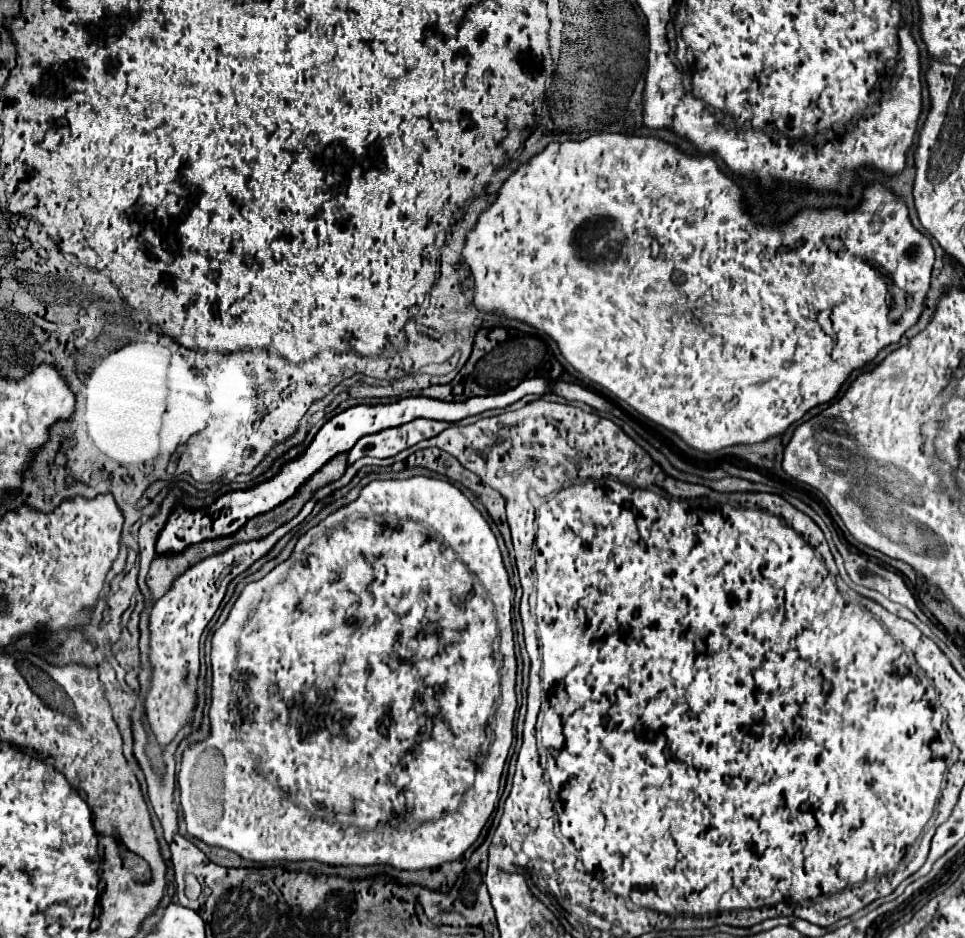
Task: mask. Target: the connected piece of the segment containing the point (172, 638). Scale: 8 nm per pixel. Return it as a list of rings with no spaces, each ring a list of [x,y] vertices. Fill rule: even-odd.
[[[312,495],[294,519],[280,525],[270,535],[254,541],[236,543],[220,553],[214,553],[212,557],[204,557],[204,561],[198,561],[196,565],[186,569],[180,577],[176,577],[176,581],[172,583],[172,589],[168,589],[168,593],[164,593],[164,597],[156,601],[150,615],[150,631],[152,631],[150,659],[152,659],[154,675],[152,675],[152,689],[146,697],[146,707],[148,707],[148,719],[152,725],[152,731],[160,745],[170,743],[172,737],[178,733],[178,729],[182,729],[190,721],[192,707],[196,703],[196,677],[200,669],[198,643],[204,627],[216,613],[228,583],[236,575],[246,571],[256,559],[266,555],[282,535],[286,535],[292,527],[302,523],[310,515],[314,505],[316,505],[316,497]]]

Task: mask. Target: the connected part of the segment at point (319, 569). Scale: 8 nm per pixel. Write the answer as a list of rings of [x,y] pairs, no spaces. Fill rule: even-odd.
[[[416,475],[410,479],[386,479],[386,481],[370,481],[368,485],[362,487],[360,497],[346,507],[340,507],[338,511],[330,513],[324,521],[320,521],[316,527],[308,529],[306,533],[300,535],[292,555],[276,565],[266,577],[260,581],[248,583],[240,597],[236,599],[228,619],[214,631],[212,635],[212,703],[210,703],[210,733],[202,741],[190,743],[188,749],[182,753],[180,761],[180,771],[178,771],[178,787],[180,787],[180,807],[186,823],[188,835],[214,845],[222,847],[226,851],[232,851],[244,859],[250,861],[270,861],[270,863],[282,863],[282,861],[320,861],[326,865],[358,865],[358,867],[368,867],[368,865],[390,865],[394,869],[432,869],[448,861],[456,861],[464,855],[466,849],[472,847],[472,843],[478,839],[480,831],[484,829],[486,821],[496,809],[498,803],[498,785],[500,785],[500,775],[504,769],[504,761],[508,757],[508,749],[512,745],[512,721],[514,713],[518,708],[516,691],[517,662],[514,657],[514,641],[512,641],[512,599],[514,599],[514,589],[510,585],[502,553],[498,549],[496,537],[482,517],[482,513],[470,503],[470,499],[452,483],[436,479],[436,477],[426,477],[426,475]]]

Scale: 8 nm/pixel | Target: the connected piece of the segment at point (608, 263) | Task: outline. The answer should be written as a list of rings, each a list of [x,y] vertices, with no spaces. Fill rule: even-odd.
[[[596,133],[594,137],[588,137],[584,141],[550,143],[542,153],[520,165],[518,171],[502,185],[498,199],[478,217],[476,229],[466,237],[462,253],[474,275],[474,305],[480,311],[526,321],[528,325],[546,331],[558,341],[562,355],[576,371],[580,371],[594,383],[606,387],[616,398],[626,401],[640,415],[678,433],[690,447],[706,453],[736,443],[758,443],[768,437],[780,435],[808,409],[816,407],[818,403],[830,401],[854,367],[860,367],[864,361],[872,359],[882,347],[896,343],[902,333],[918,321],[924,307],[926,291],[930,287],[930,273],[934,265],[934,249],[930,239],[912,227],[906,205],[880,183],[874,183],[864,191],[864,201],[854,213],[844,213],[840,209],[806,209],[782,227],[760,227],[744,211],[740,187],[718,169],[712,157],[688,157],[670,143],[664,143],[656,137],[630,137],[618,133]],[[888,273],[894,277],[900,289],[908,293],[906,311],[898,321],[888,319]],[[822,309],[828,309],[826,313],[830,313],[828,319],[832,325],[826,329],[818,323],[818,315],[824,313]]]

